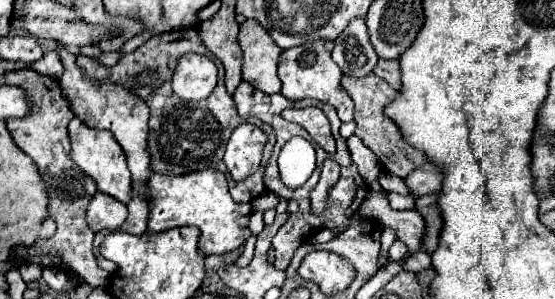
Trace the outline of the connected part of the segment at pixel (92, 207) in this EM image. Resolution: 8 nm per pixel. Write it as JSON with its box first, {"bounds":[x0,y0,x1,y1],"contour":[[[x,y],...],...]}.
{"bounds":[88,193,128,231],"contour":[[[96,193],[88,205],[88,223],[94,231],[100,229],[116,229],[124,223],[128,215],[126,205],[122,205],[118,199],[106,195],[106,193]]]}

